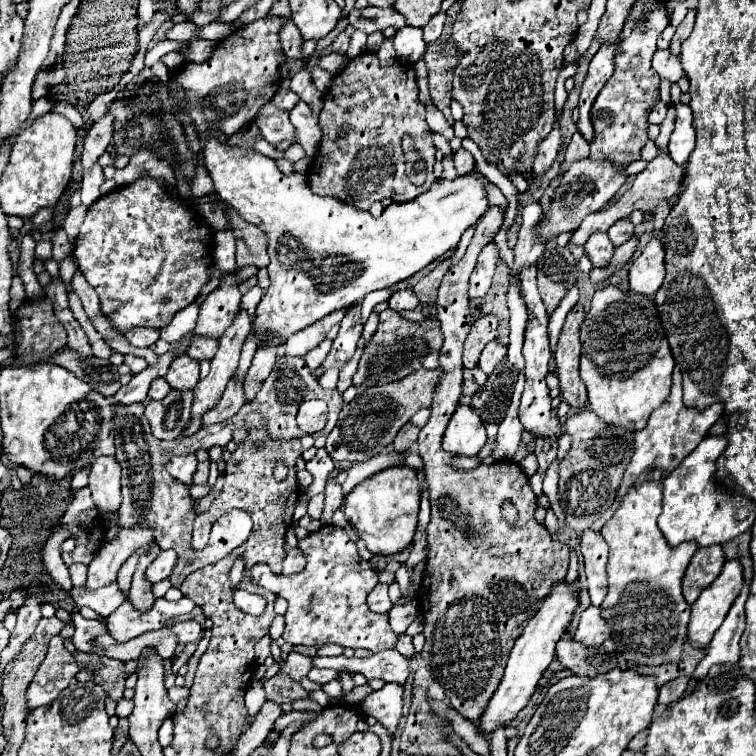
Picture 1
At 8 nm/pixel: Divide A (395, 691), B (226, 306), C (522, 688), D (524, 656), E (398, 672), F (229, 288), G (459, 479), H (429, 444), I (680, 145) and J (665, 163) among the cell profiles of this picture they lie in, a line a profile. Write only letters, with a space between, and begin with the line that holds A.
A
B F
C D
E
G H
I
J

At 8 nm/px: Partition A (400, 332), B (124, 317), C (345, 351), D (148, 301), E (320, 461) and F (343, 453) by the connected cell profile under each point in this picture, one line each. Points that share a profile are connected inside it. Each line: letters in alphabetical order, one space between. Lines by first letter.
A
B D
C
E
F

